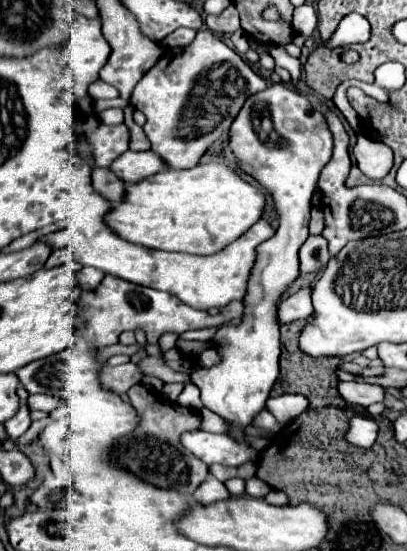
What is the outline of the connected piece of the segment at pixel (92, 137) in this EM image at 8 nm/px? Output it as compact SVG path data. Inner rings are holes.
M101 123L99 129L79 129L93 149L93 159L97 167L107 167L113 159L129 149L129 129L125 123L107 127Z

